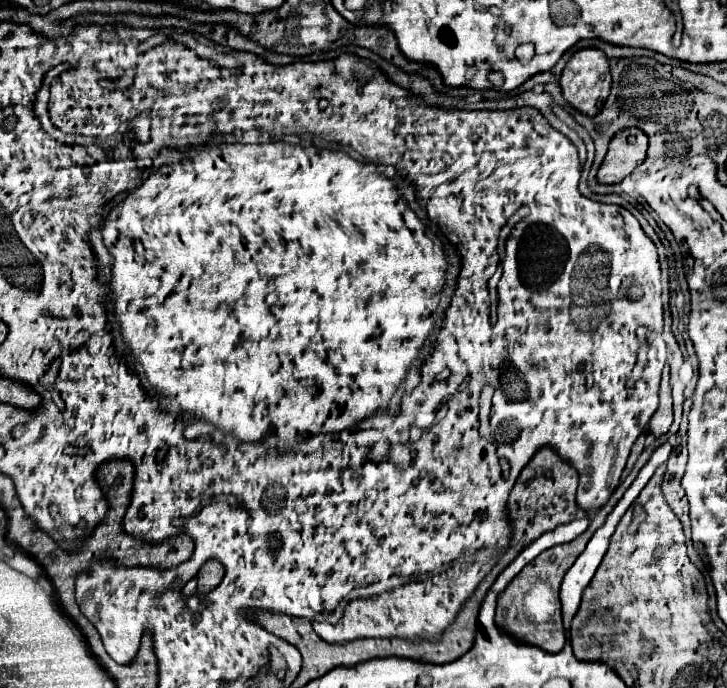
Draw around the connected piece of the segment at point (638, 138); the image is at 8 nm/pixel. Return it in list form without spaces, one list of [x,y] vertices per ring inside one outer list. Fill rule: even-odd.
[[[625,128],[611,138],[609,152],[597,172],[601,184],[617,184],[629,176],[647,156],[647,134],[639,128]]]

